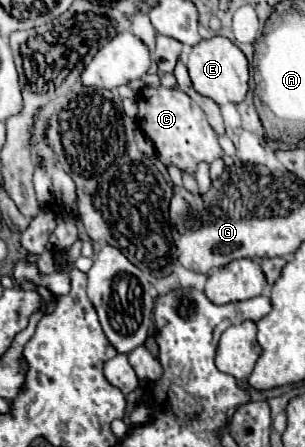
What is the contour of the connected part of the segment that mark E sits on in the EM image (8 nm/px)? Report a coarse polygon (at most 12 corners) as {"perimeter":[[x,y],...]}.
{"perimeter":[[227,37],[203,39],[187,57],[193,89],[241,103],[247,57]]}

